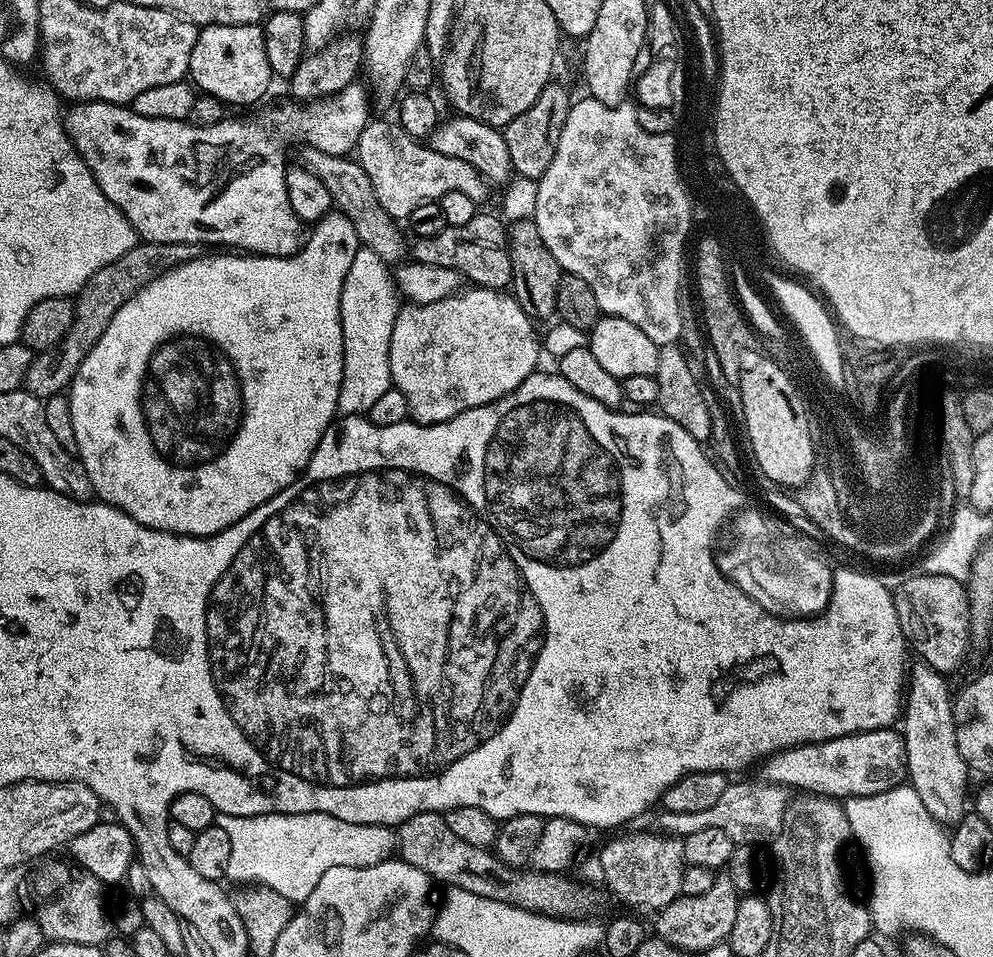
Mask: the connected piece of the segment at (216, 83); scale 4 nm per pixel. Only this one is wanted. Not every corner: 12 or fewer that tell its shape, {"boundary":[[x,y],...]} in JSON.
{"boundary":[[260,24],[203,25],[188,76],[225,105],[274,83]]}

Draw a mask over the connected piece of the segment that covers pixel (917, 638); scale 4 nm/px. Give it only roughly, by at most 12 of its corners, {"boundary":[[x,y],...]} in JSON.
{"boundary":[[925,571],[892,601],[911,651],[951,674],[970,645],[968,590]]}

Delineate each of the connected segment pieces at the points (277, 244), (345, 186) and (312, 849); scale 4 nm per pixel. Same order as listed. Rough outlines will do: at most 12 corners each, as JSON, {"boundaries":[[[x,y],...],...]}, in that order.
{"boundaries":[[[80,102],[70,135],[149,244],[295,256],[259,118]],[[315,153],[312,172],[361,245],[390,266],[410,252],[369,175],[345,155]],[[216,817],[229,881],[303,902],[335,868],[397,851],[387,824]]]}

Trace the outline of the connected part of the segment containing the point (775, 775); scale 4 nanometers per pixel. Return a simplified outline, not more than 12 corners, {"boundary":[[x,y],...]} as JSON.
{"boundary":[[892,728],[769,756],[767,783],[829,798],[882,794],[908,775]]}

